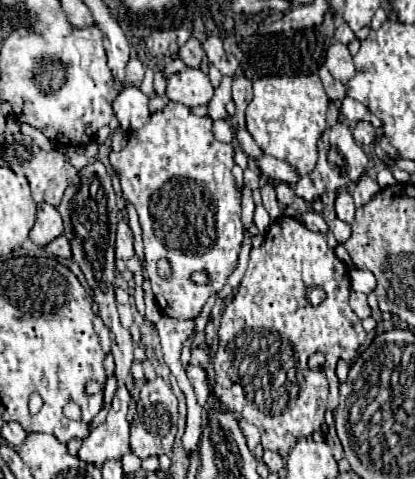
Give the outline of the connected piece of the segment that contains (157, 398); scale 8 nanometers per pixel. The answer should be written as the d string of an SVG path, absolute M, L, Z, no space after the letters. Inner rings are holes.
M155 378L141 388L143 418L135 416L131 424L131 450L143 460L147 456L161 456L171 452L171 444L163 444L163 436L175 436L177 432L177 396L163 378Z

